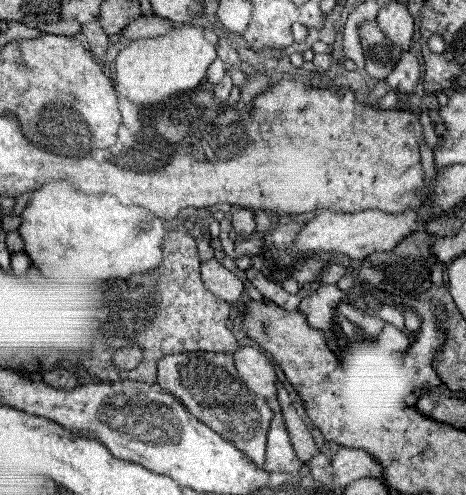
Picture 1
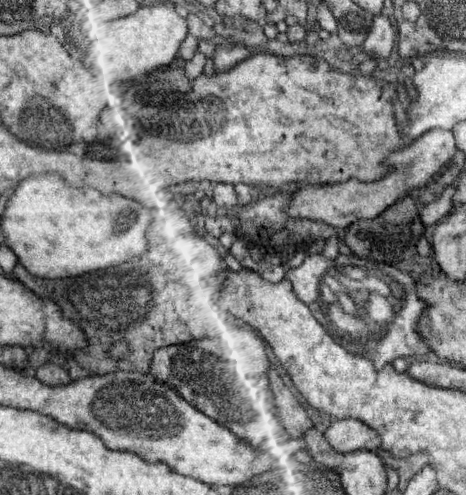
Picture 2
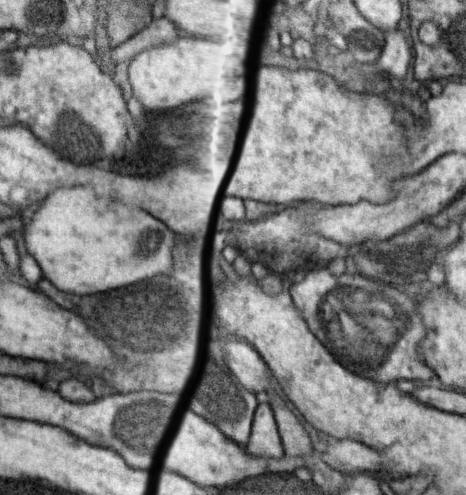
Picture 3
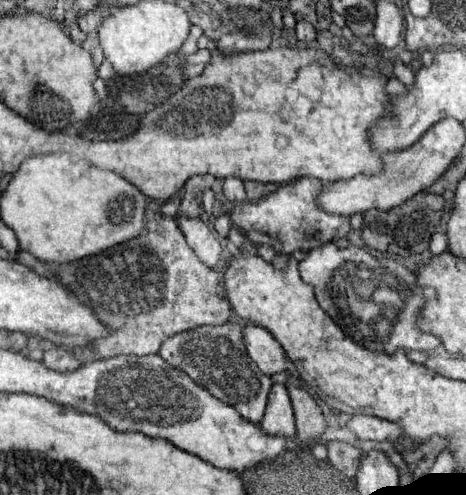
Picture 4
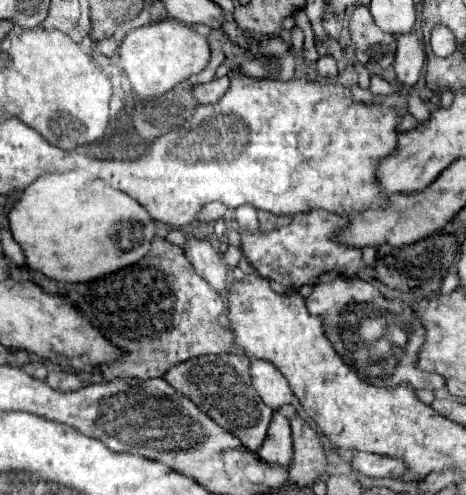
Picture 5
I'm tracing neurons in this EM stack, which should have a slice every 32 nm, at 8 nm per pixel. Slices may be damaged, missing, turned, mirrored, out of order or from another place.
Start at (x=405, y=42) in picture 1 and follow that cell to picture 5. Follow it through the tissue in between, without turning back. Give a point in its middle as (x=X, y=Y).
(x=392, y=10)

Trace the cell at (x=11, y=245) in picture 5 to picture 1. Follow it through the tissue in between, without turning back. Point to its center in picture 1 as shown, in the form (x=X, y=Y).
(x=20, y=262)

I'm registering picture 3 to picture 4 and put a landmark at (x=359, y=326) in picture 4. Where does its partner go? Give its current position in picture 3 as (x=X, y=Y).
(x=350, y=351)

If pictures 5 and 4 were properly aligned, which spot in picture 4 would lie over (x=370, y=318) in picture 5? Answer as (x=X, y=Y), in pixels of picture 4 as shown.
(x=363, y=281)

